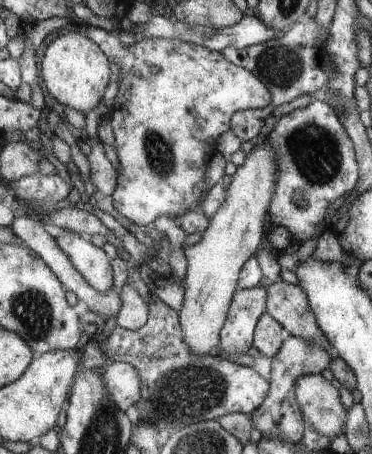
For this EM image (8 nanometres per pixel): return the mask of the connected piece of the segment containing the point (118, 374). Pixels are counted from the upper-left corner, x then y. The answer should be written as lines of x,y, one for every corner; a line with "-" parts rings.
113,362
105,368
105,389
118,410
126,412
141,399
141,377
136,367

